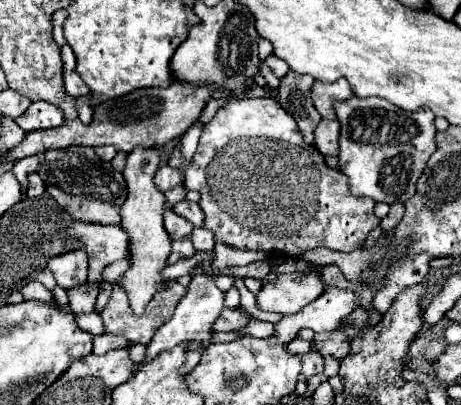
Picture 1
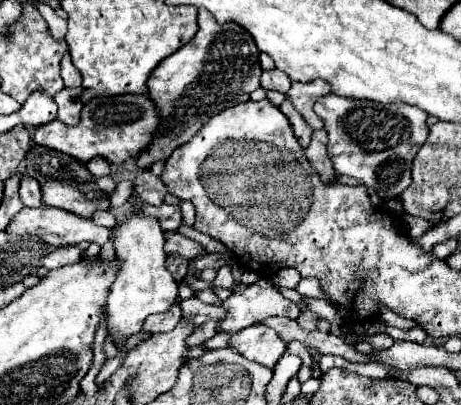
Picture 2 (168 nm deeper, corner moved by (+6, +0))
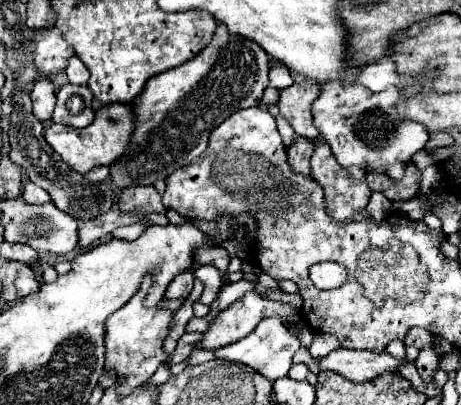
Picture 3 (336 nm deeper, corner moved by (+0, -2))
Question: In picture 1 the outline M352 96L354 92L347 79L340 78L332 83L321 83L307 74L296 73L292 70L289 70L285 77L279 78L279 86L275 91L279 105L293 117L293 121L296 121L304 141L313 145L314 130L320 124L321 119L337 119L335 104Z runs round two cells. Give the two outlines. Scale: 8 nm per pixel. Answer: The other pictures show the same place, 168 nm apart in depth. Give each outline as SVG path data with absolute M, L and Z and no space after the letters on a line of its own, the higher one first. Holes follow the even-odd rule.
M289 70L283 78L279 78L279 86L275 97L282 109L296 121L300 134L307 144L315 141L314 130L321 119L311 97L312 85L316 79L307 74Z
M340 78L332 83L314 82L311 97L323 119L337 119L335 104L354 96L347 79Z

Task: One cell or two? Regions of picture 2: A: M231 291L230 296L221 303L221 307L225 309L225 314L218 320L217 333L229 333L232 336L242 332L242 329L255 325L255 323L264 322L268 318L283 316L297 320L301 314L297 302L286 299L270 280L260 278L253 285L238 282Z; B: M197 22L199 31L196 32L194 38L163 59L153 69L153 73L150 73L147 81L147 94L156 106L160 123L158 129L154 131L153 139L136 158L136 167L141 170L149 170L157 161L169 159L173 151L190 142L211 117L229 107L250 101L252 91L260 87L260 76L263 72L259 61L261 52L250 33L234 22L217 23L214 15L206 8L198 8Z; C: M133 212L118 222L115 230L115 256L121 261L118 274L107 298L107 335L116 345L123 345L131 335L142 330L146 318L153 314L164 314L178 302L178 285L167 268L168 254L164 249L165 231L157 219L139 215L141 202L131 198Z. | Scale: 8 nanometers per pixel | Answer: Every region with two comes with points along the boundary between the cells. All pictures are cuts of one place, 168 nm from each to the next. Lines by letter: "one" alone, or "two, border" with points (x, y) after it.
A: one
B: one
C: one

